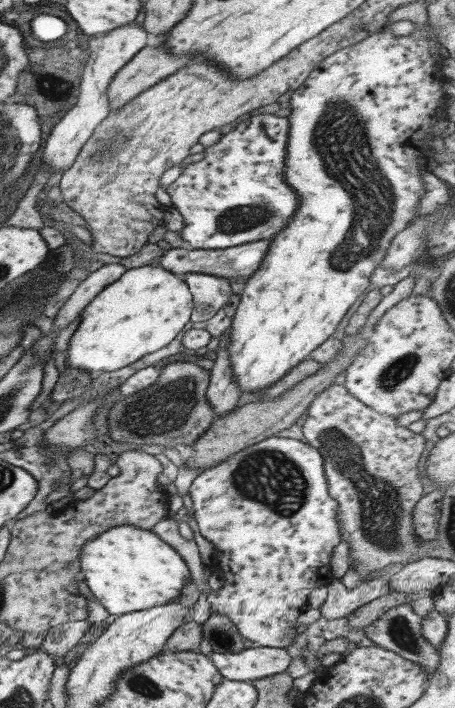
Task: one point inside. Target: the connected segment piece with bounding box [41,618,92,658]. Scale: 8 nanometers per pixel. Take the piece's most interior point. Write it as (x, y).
(59, 640)

